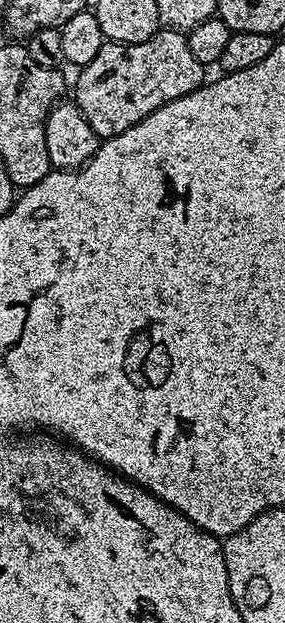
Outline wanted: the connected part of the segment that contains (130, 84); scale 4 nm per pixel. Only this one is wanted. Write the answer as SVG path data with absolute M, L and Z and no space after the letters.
M161 28L139 44L106 41L91 64L80 67L77 78L77 107L87 116L87 124L104 140L127 132L139 120L151 116L155 108L179 96L195 92L206 81L207 70L191 56L189 39L182 31Z

